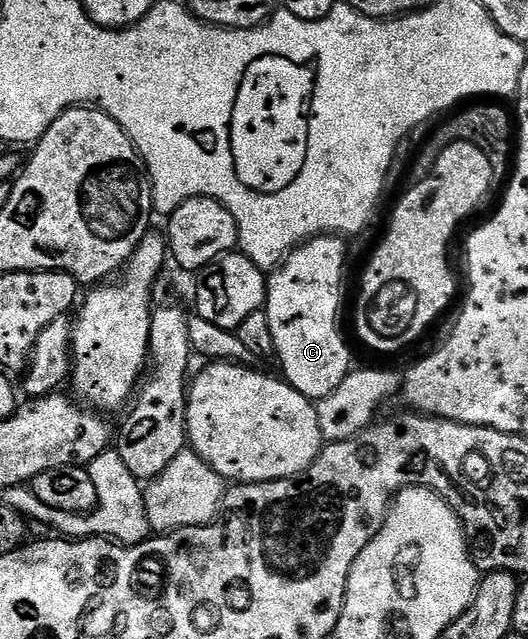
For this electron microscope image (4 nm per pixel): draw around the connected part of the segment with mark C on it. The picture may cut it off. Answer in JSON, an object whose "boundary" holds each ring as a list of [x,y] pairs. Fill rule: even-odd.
{"boundary":[[[340,235],[313,237],[289,253],[267,278],[266,312],[274,335],[275,360],[280,361],[279,372],[283,380],[313,403],[336,390],[354,365],[352,353],[340,334],[344,241],[345,238]]]}

